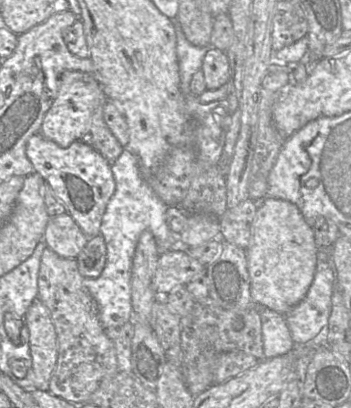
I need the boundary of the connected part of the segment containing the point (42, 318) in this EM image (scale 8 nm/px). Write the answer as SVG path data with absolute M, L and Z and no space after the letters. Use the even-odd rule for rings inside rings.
M38 296L23 318L21 342L29 345L33 374L48 381L57 363L57 336L49 309Z

